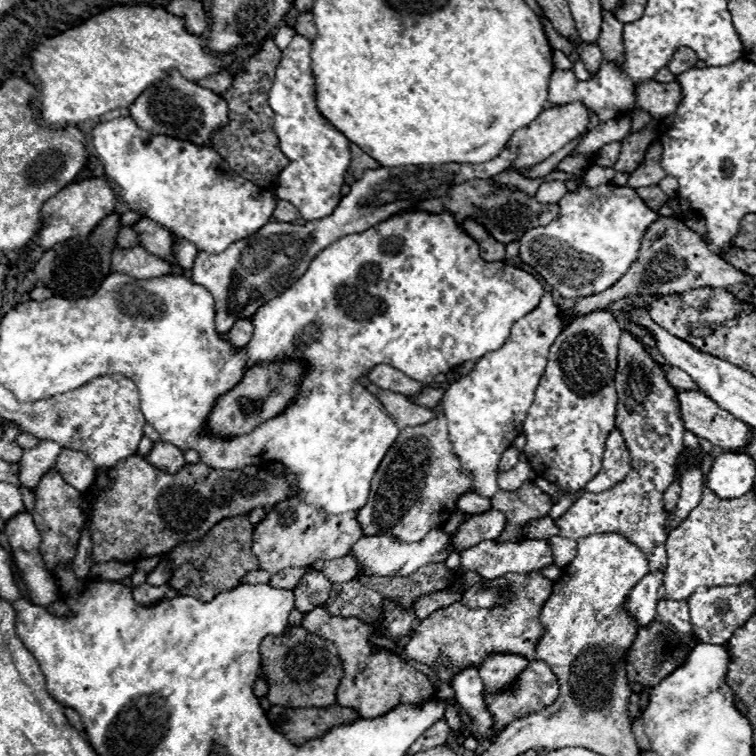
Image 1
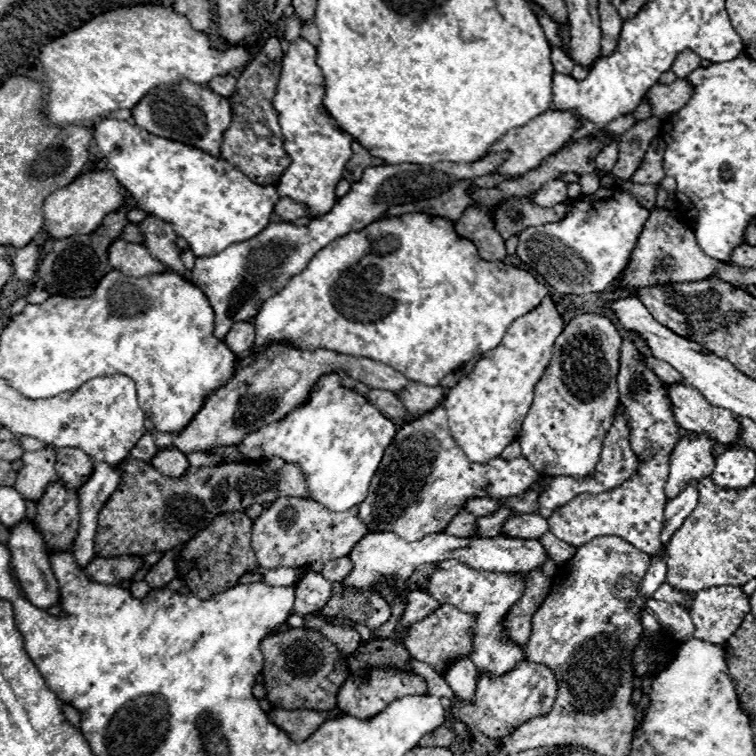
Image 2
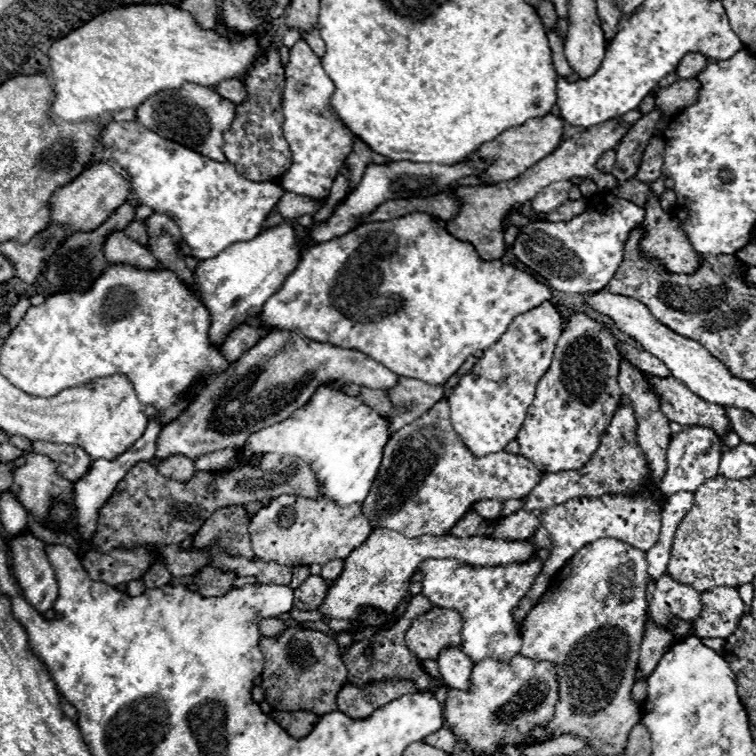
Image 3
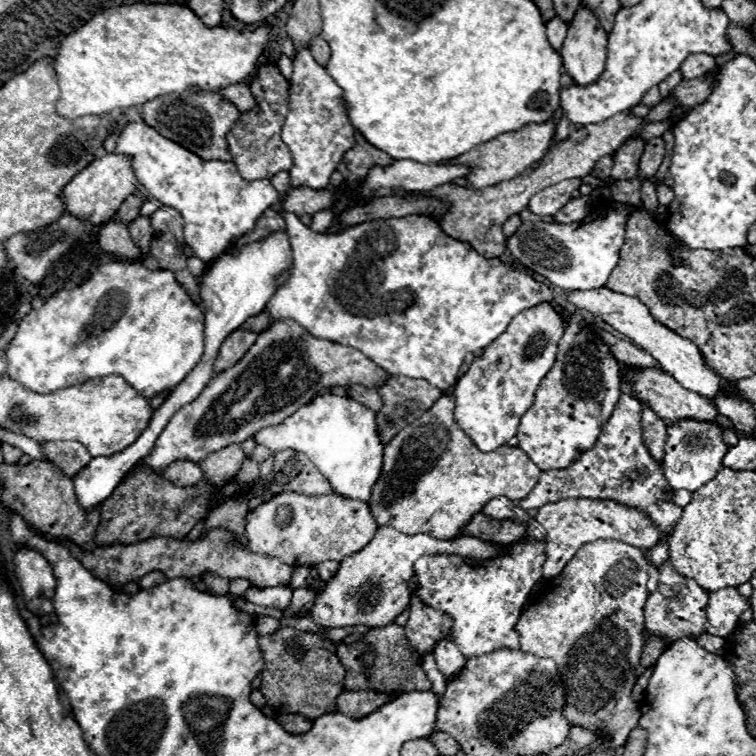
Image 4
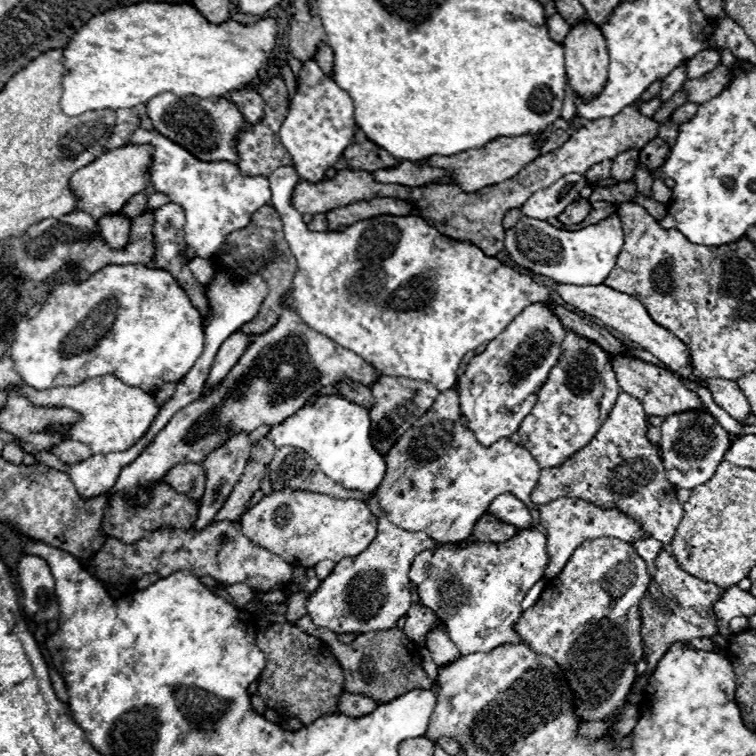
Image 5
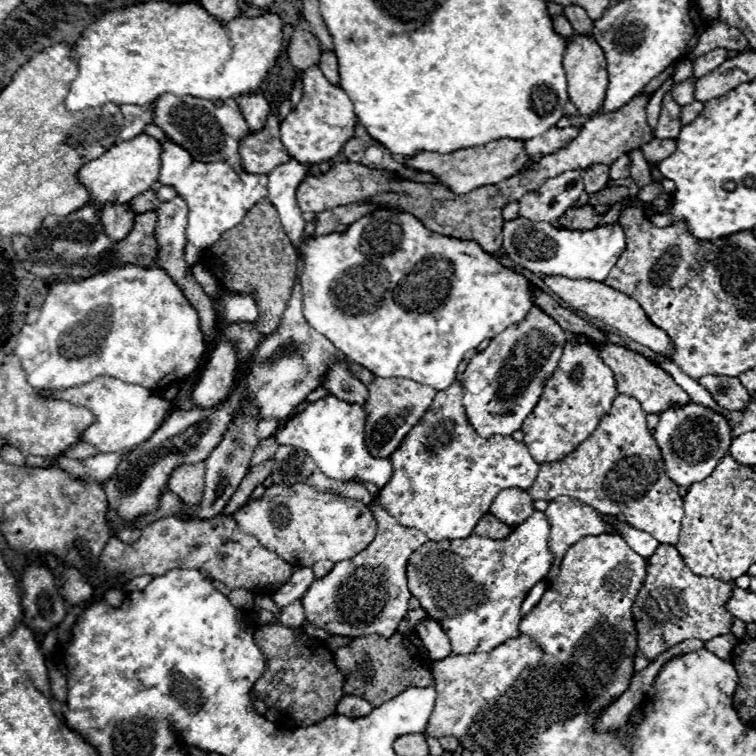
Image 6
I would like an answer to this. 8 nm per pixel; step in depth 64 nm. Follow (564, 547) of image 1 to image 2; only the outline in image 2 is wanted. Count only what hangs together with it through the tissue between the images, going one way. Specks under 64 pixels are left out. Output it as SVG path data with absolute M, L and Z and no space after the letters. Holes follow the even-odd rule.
M546 532L538 542L542 542L542 546L546 546L544 550L548 552L548 556L550 556L556 564L568 562L568 560L574 556L574 552L576 552L574 546L568 546L568 544L560 542L560 540L558 540L554 534L550 534L550 532Z

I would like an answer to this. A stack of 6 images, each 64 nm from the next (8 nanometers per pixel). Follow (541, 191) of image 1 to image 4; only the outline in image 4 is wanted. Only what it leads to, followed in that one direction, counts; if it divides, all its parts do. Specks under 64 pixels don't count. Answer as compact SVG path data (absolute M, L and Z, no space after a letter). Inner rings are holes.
M566 178L566 182L558 182L530 198L528 210L536 216L554 216L562 206L566 206L572 200L572 192L582 186L580 178Z

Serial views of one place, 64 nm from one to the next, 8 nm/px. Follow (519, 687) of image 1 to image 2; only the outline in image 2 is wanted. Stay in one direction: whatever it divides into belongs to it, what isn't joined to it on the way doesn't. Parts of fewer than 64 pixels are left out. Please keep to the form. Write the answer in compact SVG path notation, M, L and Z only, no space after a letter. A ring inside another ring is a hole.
M522 660L514 670L508 670L502 676L478 674L478 694L474 694L472 702L462 702L462 698L454 696L452 716L462 722L466 730L476 730L492 740L502 740L522 726L522 722L550 712L556 702L556 688L554 672L548 666Z

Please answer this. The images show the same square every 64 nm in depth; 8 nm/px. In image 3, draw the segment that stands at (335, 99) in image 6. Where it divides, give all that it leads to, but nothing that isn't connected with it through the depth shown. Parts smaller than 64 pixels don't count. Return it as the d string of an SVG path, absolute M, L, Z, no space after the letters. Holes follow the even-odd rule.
M298 40L290 50L290 62L286 66L286 88L284 88L284 138L292 152L292 166L282 176L282 188L312 198L326 198L334 176L340 172L346 156L352 150L354 134L346 128L340 116L330 106L330 98L336 86L324 74L320 58L310 50L304 40Z

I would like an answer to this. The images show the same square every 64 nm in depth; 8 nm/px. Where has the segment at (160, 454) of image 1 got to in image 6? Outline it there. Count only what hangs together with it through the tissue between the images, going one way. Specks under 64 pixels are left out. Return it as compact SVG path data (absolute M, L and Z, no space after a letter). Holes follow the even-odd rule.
M204 462L178 466L170 474L168 490L188 506L200 504L204 496Z

